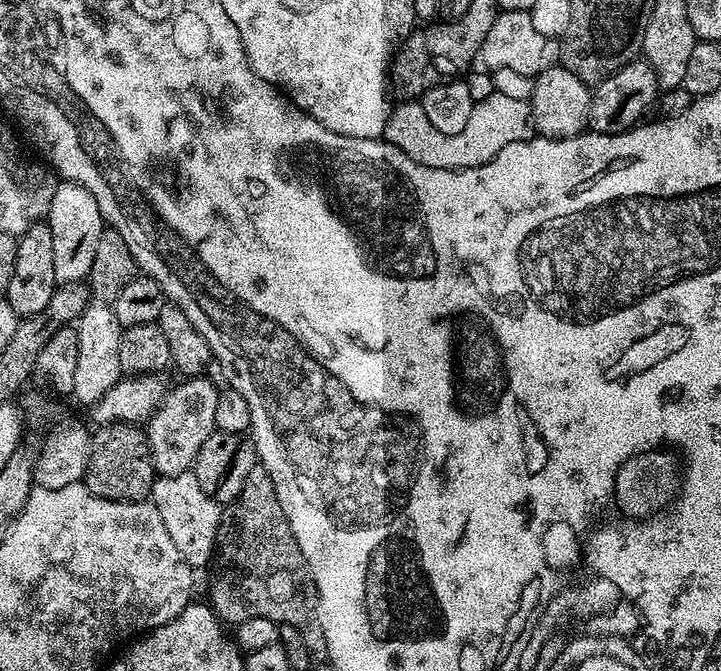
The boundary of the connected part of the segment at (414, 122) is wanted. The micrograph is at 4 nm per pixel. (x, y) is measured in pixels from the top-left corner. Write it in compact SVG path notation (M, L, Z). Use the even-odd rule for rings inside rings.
M498 91L492 92L490 98L477 100L466 126L458 134L442 134L442 130L430 126L430 118L426 118L419 102L400 103L404 104L397 108L395 105L394 110L389 111L383 139L422 166L446 170L482 166L490 162L490 158L494 158L498 150L506 150L510 142L522 142L533 139L534 136L531 103L508 98Z

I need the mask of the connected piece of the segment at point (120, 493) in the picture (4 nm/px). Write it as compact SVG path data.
M106 424L91 433L90 458L84 471L83 483L95 496L107 500L144 502L152 495L152 484L158 473L152 464L148 438L143 427L135 424Z

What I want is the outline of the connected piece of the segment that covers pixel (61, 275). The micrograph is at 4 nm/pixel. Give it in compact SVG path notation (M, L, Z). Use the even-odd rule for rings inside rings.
M71 182L57 183L54 198L48 207L46 223L54 238L54 278L57 285L87 281L90 266L94 266L94 250L98 246L98 238L102 238L102 230L106 226L94 194Z

